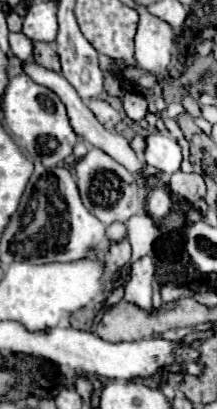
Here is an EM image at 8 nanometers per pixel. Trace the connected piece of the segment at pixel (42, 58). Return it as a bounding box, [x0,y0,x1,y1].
[35,42,61,72]

